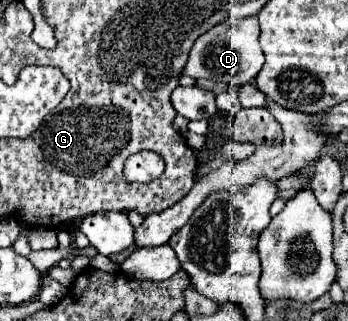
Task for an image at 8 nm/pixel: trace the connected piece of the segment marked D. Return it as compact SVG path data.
M256 16L238 18L238 20L226 18L224 22L216 24L216 28L208 30L204 36L200 36L194 42L194 46L190 50L190 58L184 68L184 74L188 74L196 80L198 78L220 80L230 86L242 86L246 82L252 82L264 64L264 54L258 44L258 34L260 34L260 30L256 24Z

